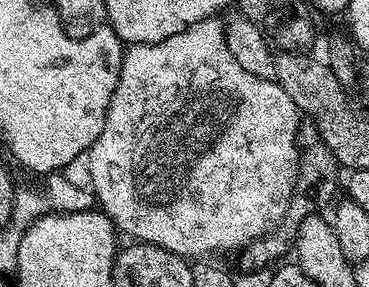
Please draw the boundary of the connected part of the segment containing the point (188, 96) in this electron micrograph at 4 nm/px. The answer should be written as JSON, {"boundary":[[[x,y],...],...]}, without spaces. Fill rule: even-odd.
{"boundary":[[[216,16],[203,18],[201,22],[187,26],[174,36],[166,36],[161,42],[138,42],[125,49],[120,75],[104,117],[104,127],[94,144],[86,151],[92,181],[90,189],[117,231],[121,235],[129,234],[132,237],[129,239],[136,242],[150,242],[189,260],[204,260],[209,256],[216,256],[212,254],[219,250],[239,251],[249,242],[263,239],[283,218],[292,199],[296,175],[302,170],[300,154],[296,151],[296,118],[298,119],[298,111],[294,100],[286,96],[286,92],[276,81],[250,76],[246,68],[242,68],[232,59],[224,43],[224,22]]]}

